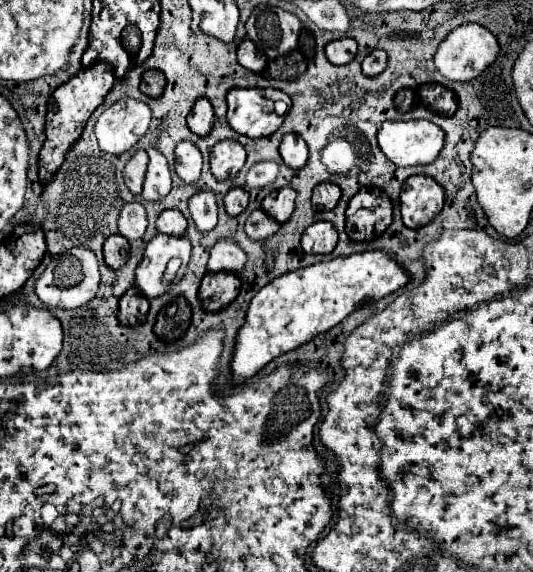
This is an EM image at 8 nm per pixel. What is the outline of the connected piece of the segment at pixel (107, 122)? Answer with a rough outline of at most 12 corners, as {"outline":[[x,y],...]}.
{"outline":[[124,98],[94,126],[100,150],[128,152],[148,132],[150,108]]}

